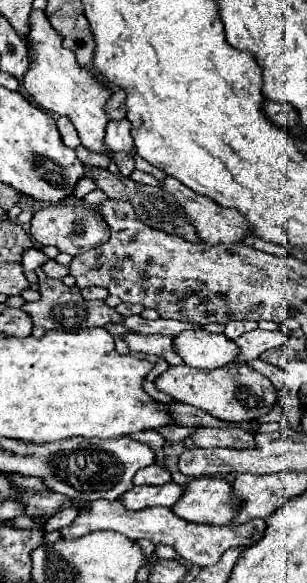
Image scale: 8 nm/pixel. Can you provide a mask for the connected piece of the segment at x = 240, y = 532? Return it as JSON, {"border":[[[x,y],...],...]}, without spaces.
{"border":[[[120,499],[92,501],[92,503],[84,503],[84,505],[86,505],[86,511],[78,513],[76,521],[70,527],[60,529],[64,539],[78,539],[78,537],[84,537],[84,535],[88,535],[92,531],[100,531],[100,529],[118,531],[132,541],[148,539],[154,545],[158,545],[158,543],[172,545],[180,557],[184,557],[186,561],[200,565],[200,567],[208,567],[208,565],[218,563],[222,553],[232,547],[250,547],[250,545],[258,543],[264,537],[264,529],[266,529],[264,519],[254,519],[254,521],[242,523],[238,527],[234,527],[234,525],[218,527],[218,525],[198,525],[198,523],[184,521],[178,515],[174,515],[172,509],[164,509],[164,507],[148,507],[142,511],[128,511],[128,509],[124,509]]]}

